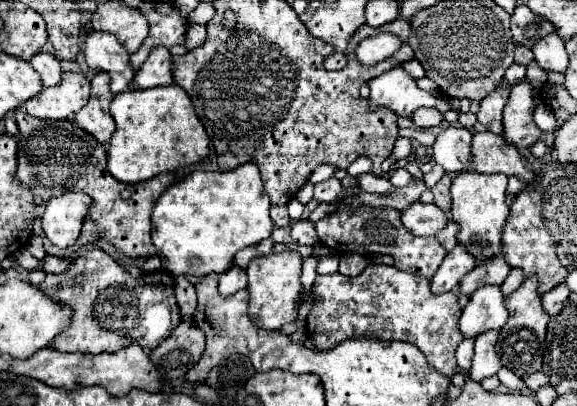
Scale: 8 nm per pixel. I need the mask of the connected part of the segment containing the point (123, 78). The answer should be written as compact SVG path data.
M89 32L85 42L85 60L89 68L103 70L111 76L111 92L119 94L129 90L135 68L129 62L129 52L109 32Z

